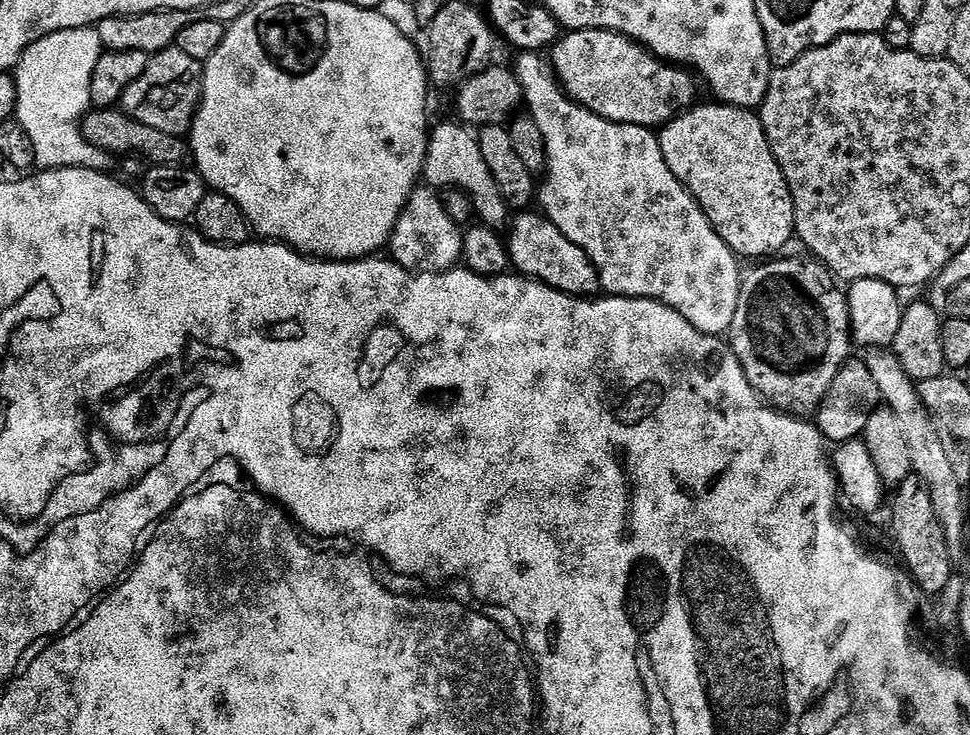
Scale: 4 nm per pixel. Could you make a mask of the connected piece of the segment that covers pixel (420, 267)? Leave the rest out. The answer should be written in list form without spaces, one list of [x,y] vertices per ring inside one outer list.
[[[427,186],[417,187],[400,212],[390,241],[391,259],[407,272],[450,272],[461,263],[464,254],[464,232],[446,214],[443,199]]]

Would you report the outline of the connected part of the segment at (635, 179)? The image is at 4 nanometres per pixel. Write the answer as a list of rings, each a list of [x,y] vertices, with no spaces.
[[[520,52],[517,57],[514,71],[521,84],[521,90],[524,92],[523,103],[526,105],[527,115],[532,116],[534,122],[538,122],[538,130],[542,130],[544,153],[548,159],[546,171],[542,176],[544,184],[542,180],[538,188],[538,204],[540,200],[541,206],[539,205],[539,207],[542,209],[543,215],[548,217],[551,224],[558,226],[558,230],[562,230],[562,234],[566,234],[566,238],[570,238],[570,242],[574,242],[574,246],[582,246],[582,250],[586,250],[590,262],[594,262],[594,266],[598,270],[601,289],[607,295],[656,300],[660,304],[670,306],[678,314],[682,314],[682,318],[686,318],[686,322],[690,322],[690,326],[702,330],[702,334],[723,337],[734,322],[734,314],[738,310],[738,294],[742,279],[741,261],[736,253],[730,250],[730,246],[726,246],[726,242],[722,242],[722,238],[716,233],[714,226],[706,218],[706,214],[698,206],[695,198],[684,189],[682,182],[678,182],[678,178],[674,178],[674,174],[670,174],[670,166],[666,166],[666,158],[662,158],[659,135],[651,128],[633,124],[615,124],[583,108],[581,104],[576,103],[564,93],[560,81],[556,79],[556,74],[552,71],[551,63],[543,55],[535,52]]]

